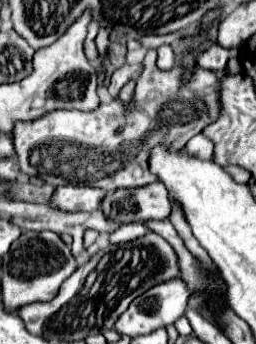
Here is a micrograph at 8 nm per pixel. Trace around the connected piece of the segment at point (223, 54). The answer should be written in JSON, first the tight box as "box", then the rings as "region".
{"box":[197,44,239,72],"region":[[[213,44],[209,50],[201,52],[199,58],[197,58],[197,66],[199,68],[205,68],[205,70],[213,70],[213,72],[219,72],[225,68],[227,60],[231,56],[237,56],[239,52],[237,50],[225,50],[221,48],[219,44]]]}

